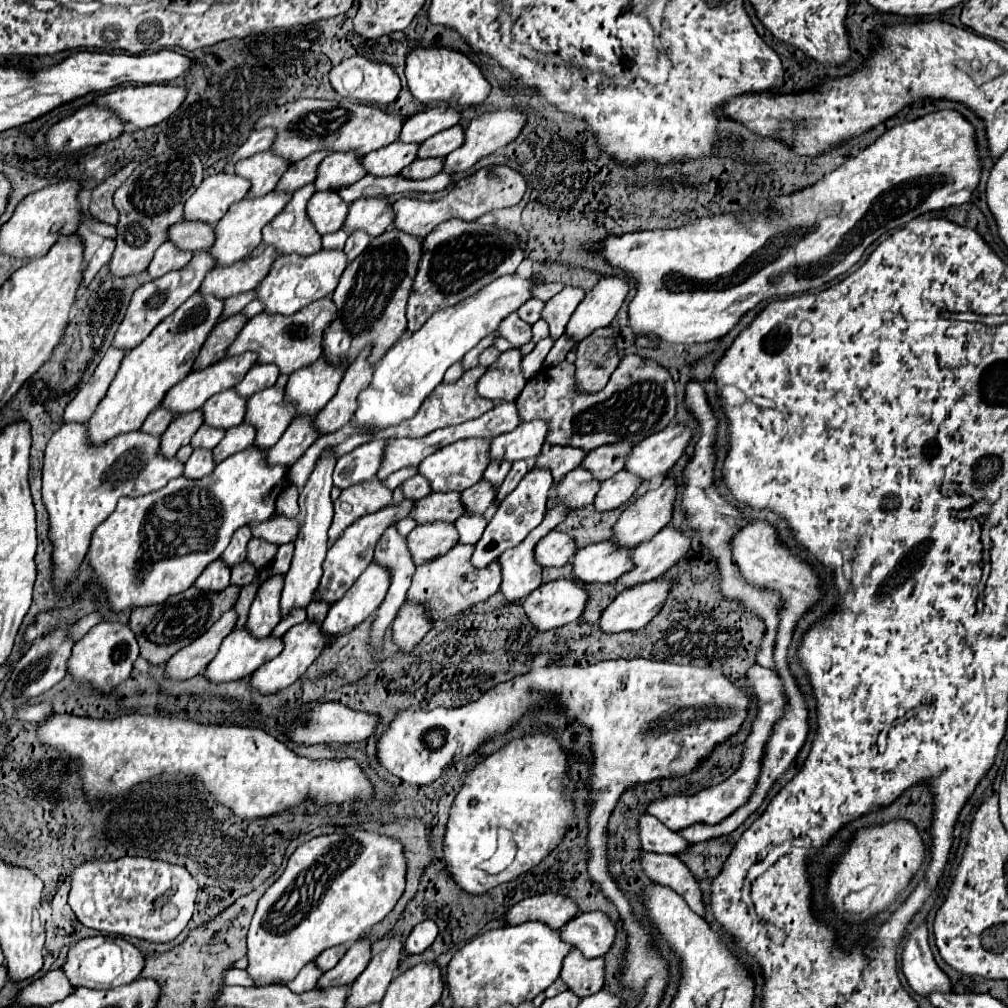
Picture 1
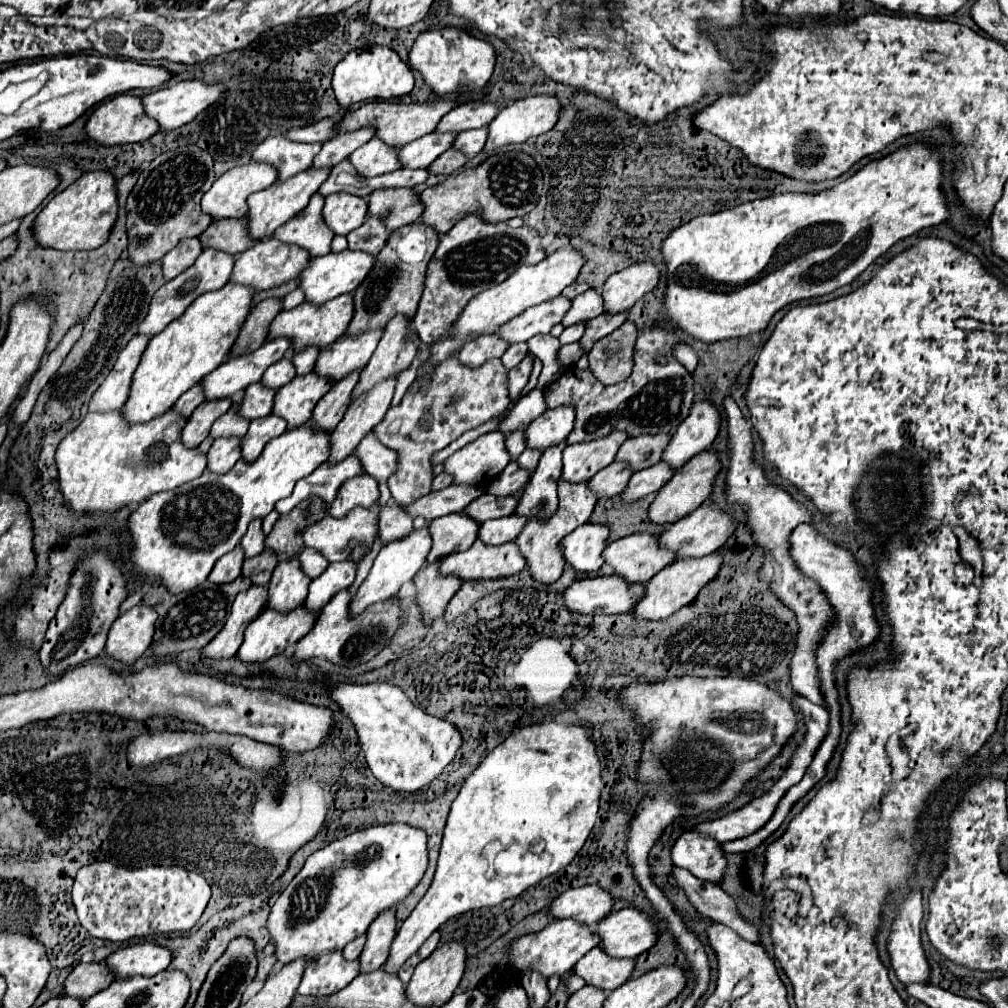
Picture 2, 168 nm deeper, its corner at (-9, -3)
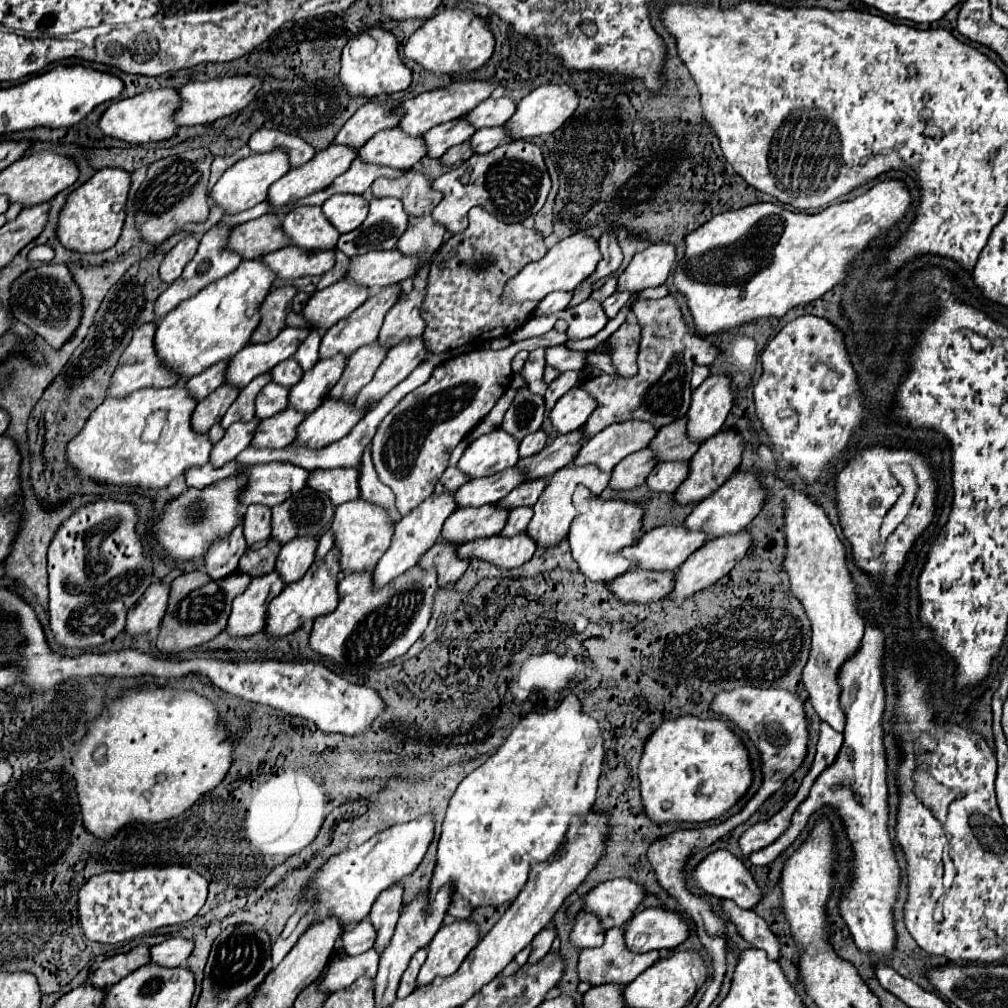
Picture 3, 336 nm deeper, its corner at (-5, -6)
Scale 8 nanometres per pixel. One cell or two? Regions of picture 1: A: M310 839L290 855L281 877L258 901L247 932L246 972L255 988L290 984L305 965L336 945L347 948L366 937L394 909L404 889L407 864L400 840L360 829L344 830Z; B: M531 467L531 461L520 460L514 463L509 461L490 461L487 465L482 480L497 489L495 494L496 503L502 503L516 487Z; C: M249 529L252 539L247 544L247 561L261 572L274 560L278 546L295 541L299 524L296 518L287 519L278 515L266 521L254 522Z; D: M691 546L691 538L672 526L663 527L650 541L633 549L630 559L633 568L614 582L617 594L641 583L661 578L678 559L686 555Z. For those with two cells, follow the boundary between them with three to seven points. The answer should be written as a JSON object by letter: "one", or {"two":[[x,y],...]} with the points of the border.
{"A":"one","B":{"two":[[511,463],[509,471],[497,490]]},"C":{"two":[[252,537],[262,538],[277,546]]},"D":"one"}

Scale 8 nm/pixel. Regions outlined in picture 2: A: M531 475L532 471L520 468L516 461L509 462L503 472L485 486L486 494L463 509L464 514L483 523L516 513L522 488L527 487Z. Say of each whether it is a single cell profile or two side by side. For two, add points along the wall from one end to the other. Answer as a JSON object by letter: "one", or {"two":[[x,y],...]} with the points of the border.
{"A":{"two":[[521,491],[518,490],[508,495],[486,493]]}}

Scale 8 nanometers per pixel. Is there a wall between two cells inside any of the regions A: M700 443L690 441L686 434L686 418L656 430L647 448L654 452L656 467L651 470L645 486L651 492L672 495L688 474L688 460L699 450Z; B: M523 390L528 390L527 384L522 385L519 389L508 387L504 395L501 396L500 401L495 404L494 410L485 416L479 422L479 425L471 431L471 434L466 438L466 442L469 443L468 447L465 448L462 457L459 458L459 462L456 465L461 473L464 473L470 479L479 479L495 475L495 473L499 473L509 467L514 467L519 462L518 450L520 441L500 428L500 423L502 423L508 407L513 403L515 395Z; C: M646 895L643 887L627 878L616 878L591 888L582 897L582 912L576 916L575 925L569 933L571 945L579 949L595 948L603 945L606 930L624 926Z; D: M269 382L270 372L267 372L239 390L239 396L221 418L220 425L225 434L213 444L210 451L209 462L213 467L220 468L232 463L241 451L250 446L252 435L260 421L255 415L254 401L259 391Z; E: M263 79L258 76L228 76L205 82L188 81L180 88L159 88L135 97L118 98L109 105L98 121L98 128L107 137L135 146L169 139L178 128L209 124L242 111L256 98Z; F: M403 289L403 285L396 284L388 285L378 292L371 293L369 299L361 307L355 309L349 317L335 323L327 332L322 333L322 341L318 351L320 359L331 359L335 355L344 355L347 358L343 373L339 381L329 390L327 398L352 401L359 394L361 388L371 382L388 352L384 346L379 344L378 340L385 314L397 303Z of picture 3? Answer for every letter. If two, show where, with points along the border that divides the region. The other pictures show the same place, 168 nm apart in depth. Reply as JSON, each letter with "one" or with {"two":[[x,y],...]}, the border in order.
{"A":{"two":[[686,461],[673,460],[656,463]]},"B":{"two":[[499,428],[495,428],[469,443]]},"C":{"two":[[582,912],[591,913],[606,929]]},"D":{"two":[[255,415],[248,421],[235,421],[225,430]]},"E":{"two":[[177,89],[178,104],[171,117],[178,127]]},"F":{"two":[[377,340],[360,346],[347,358]]}}

